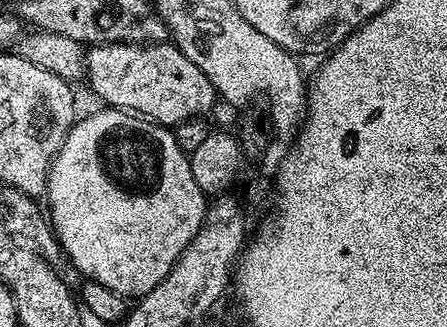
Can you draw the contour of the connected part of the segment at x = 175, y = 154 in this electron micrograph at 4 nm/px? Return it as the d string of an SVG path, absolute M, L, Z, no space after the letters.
M101 106L98 112L93 112L90 116L83 117L82 120L80 117L70 128L63 146L57 152L49 168L49 181L45 183L44 195L49 196L47 216L51 221L53 234L57 237L57 243L61 246L64 259L70 260L82 272L85 280L93 280L96 284L102 284L105 288L110 288L112 292L117 292L118 295L126 298L146 296L152 288L159 286L159 282L163 282L163 278L167 278L179 254L183 254L191 238L195 238L207 207L206 193L201 191L199 182L195 182L195 174L191 174L188 155L179 146L176 131L172 127L157 124L154 120L147 120L135 112L128 112L126 108L108 106Z

